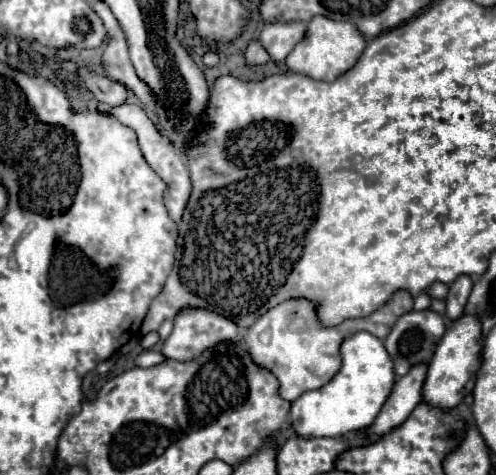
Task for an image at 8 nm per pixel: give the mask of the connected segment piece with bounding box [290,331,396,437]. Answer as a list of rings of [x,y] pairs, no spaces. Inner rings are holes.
[[[360,331],[342,343],[342,369],[320,389],[302,393],[292,403],[292,427],[302,437],[340,437],[368,427],[390,397],[396,375],[384,343],[372,333]]]

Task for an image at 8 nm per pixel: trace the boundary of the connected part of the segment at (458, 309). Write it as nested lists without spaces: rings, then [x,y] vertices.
[[[462,275],[450,285],[450,293],[446,297],[446,317],[450,321],[458,319],[464,313],[464,307],[468,303],[468,297],[470,297],[470,291],[472,291],[472,285],[474,285],[474,281],[472,281],[470,275]]]

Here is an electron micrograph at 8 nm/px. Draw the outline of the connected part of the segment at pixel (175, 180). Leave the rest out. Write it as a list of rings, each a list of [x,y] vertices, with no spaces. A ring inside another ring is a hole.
[[[98,103],[98,111],[104,113],[104,115],[110,115],[114,117],[116,121],[120,121],[122,125],[130,127],[136,131],[138,135],[138,143],[140,143],[140,149],[142,149],[142,155],[146,159],[146,163],[160,175],[160,179],[166,183],[166,197],[164,197],[164,205],[168,209],[168,215],[172,221],[180,223],[182,221],[182,213],[186,209],[186,203],[188,203],[188,197],[190,197],[190,191],[192,191],[192,185],[190,185],[190,171],[188,171],[188,165],[186,161],[182,159],[182,155],[166,141],[166,137],[160,135],[160,131],[156,129],[156,125],[148,119],[148,115],[138,107],[138,105],[118,105],[118,107],[110,107],[106,103]]]

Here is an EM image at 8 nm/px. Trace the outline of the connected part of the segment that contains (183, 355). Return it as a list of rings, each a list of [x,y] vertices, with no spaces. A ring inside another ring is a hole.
[[[182,307],[178,311],[178,315],[174,317],[174,331],[170,333],[170,337],[166,341],[162,341],[160,351],[168,359],[190,361],[190,359],[198,357],[198,353],[202,353],[204,349],[214,347],[218,341],[240,341],[238,327],[230,319],[226,319],[224,315],[218,315],[214,311],[200,309],[200,307]]]

